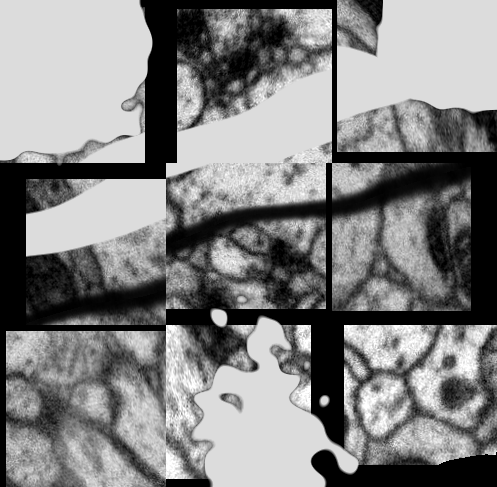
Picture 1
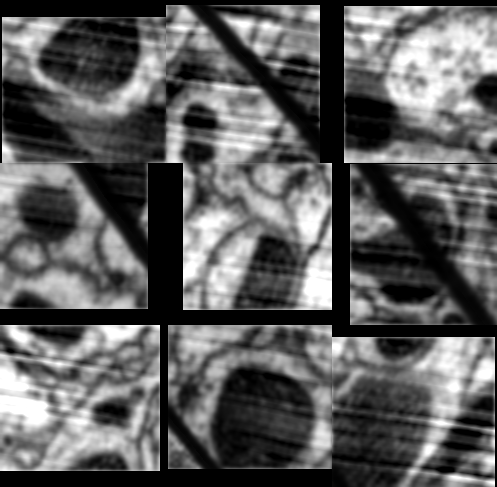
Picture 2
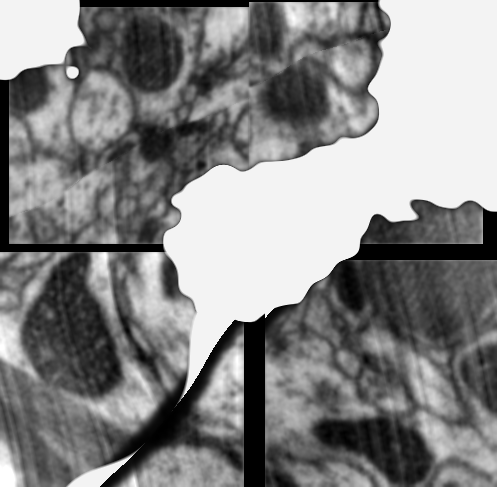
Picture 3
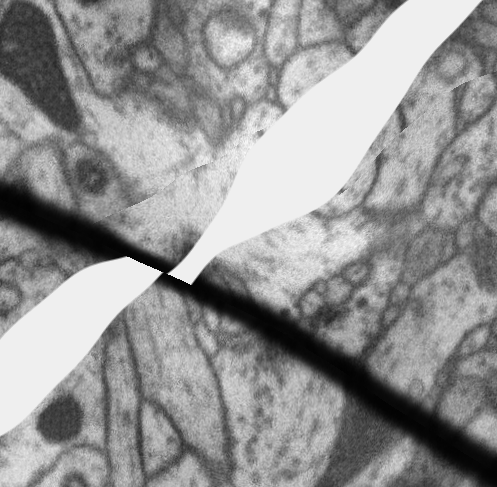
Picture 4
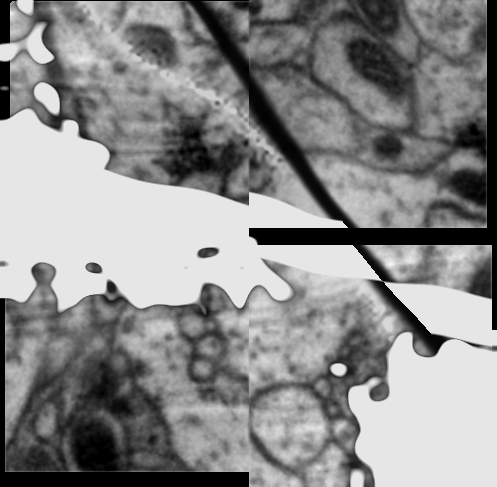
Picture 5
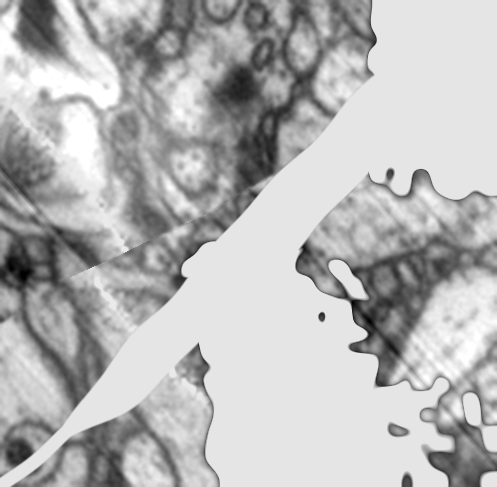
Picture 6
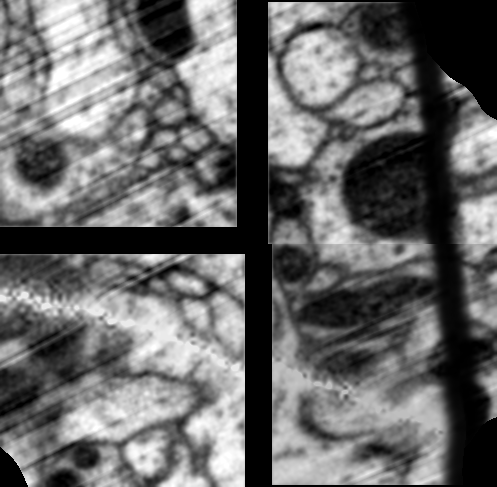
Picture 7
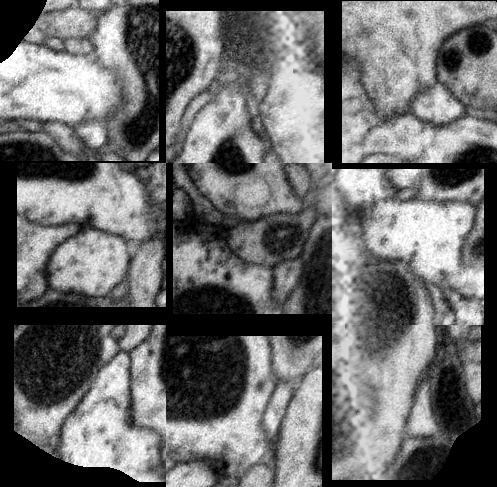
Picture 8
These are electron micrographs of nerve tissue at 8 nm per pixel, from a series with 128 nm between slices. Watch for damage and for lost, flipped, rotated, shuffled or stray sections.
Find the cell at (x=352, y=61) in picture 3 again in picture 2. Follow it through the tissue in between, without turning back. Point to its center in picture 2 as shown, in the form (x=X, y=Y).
(x=326, y=343)

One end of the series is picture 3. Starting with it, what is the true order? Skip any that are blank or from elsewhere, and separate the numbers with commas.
3, 2, 8, 7, 6, 4, 5, 1

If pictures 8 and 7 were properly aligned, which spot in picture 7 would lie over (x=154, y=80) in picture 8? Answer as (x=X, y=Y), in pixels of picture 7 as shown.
(x=81, y=149)

